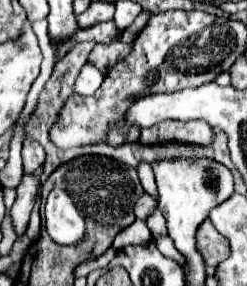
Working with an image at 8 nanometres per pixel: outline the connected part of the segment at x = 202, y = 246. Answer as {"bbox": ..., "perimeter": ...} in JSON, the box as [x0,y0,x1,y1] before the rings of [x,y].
{"bbox":[196,221,230,267],"perimeter":[[[210,221],[202,223],[198,233],[196,233],[196,239],[198,239],[198,249],[202,251],[206,263],[210,267],[216,267],[218,263],[222,263],[228,255],[230,255],[230,249],[228,249],[228,239],[224,239]]]}

